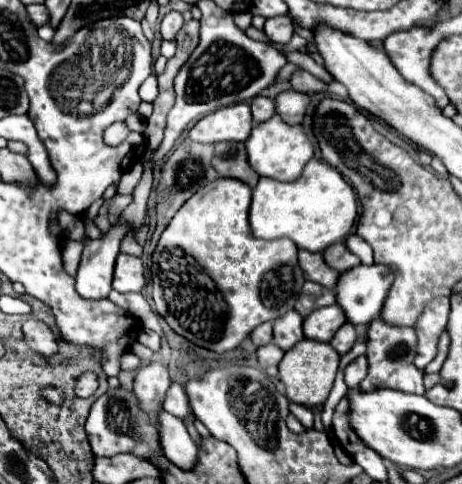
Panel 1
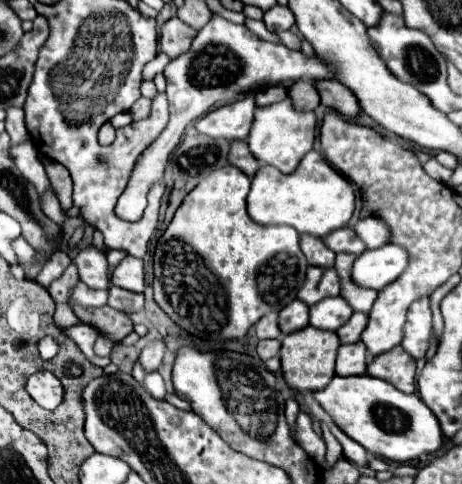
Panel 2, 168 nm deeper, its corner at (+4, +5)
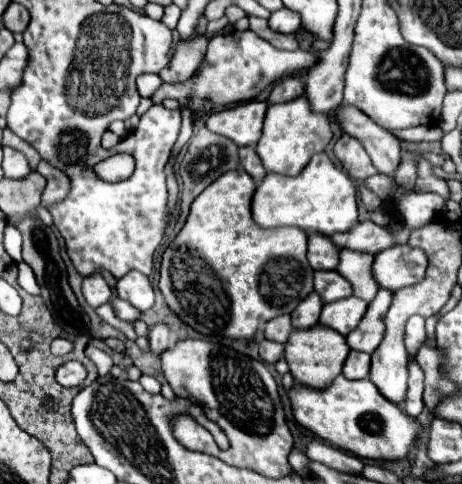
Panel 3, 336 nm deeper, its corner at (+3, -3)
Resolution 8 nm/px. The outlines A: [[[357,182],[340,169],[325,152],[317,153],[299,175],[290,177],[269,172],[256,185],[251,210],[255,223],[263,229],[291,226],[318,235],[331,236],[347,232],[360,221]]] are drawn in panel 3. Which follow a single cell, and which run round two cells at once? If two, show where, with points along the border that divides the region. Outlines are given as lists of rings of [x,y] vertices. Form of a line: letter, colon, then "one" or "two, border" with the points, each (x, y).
A: one

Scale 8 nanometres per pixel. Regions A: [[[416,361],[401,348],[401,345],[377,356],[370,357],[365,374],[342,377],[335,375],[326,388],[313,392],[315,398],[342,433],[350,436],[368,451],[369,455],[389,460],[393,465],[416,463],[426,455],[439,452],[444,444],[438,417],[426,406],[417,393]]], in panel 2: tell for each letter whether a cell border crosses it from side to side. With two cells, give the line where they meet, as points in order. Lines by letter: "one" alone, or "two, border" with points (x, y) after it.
A: two, border (365, 374), (385, 379), (402, 391), (416, 393)

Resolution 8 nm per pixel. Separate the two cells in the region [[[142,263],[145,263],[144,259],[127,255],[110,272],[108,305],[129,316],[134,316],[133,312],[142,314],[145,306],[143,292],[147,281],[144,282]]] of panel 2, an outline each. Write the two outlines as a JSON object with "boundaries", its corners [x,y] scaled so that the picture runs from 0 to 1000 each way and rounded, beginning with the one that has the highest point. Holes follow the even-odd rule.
{"boundaries":[[[[275,527],[238,562],[240,589],[247,589],[279,603],[310,605],[318,581],[312,583],[312,535]]],[[[247,589],[234,593],[234,630],[255,643],[271,645],[279,653],[290,653],[288,645],[307,649],[314,632],[314,612],[310,605],[279,603]]]]}

